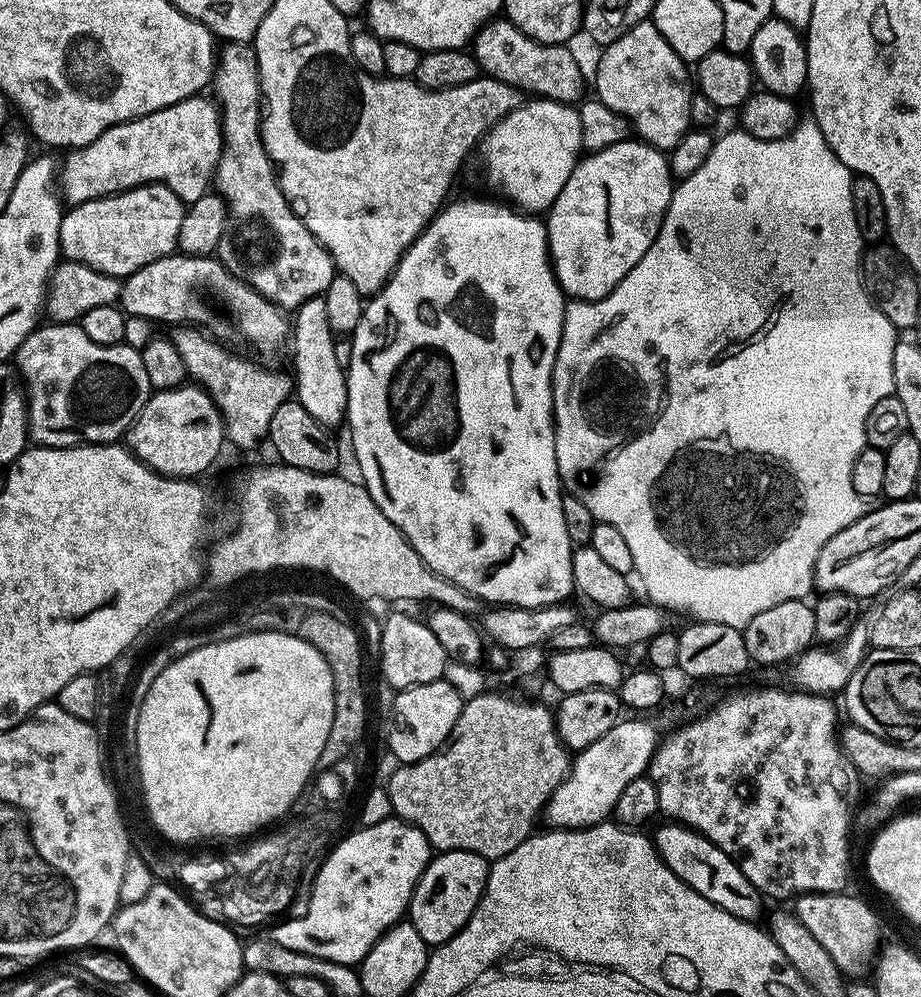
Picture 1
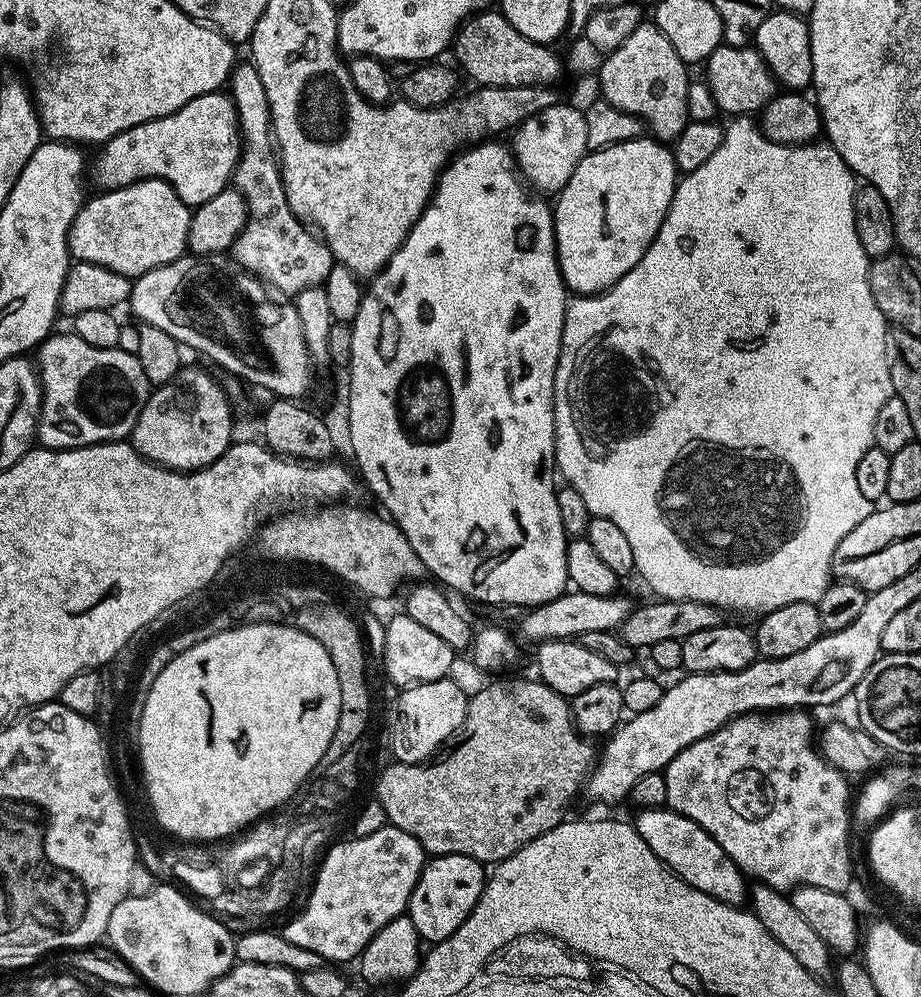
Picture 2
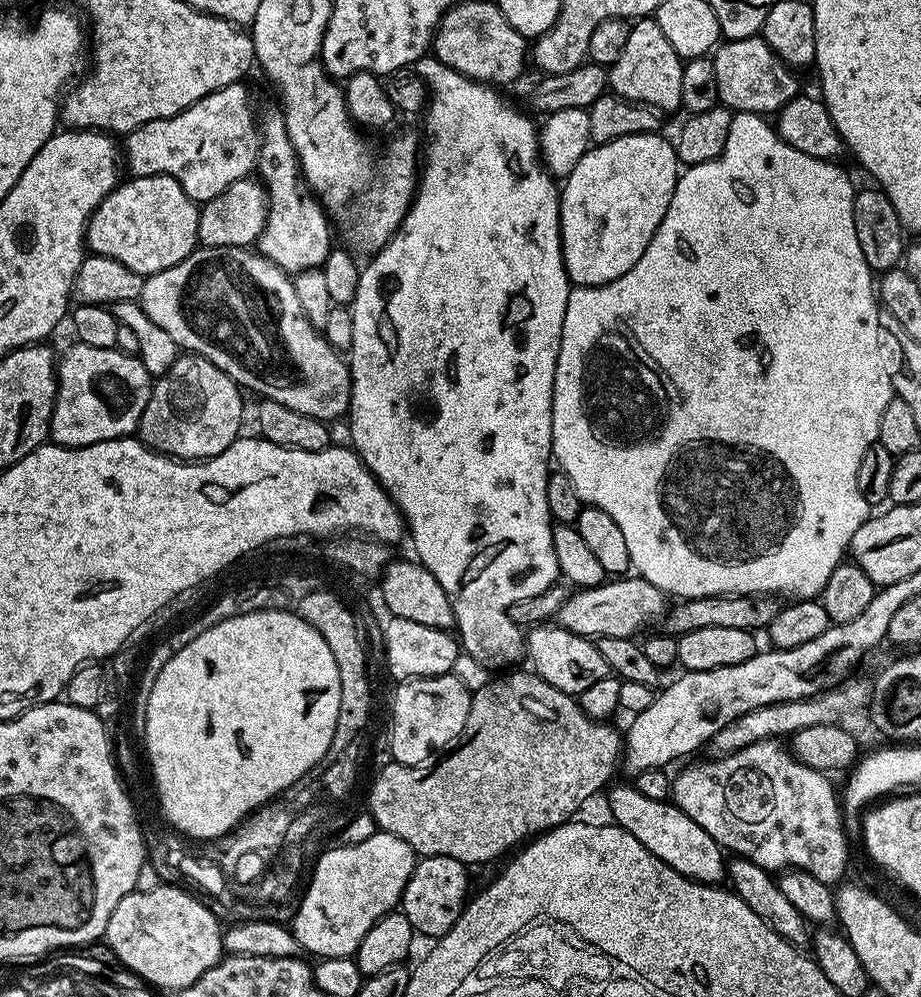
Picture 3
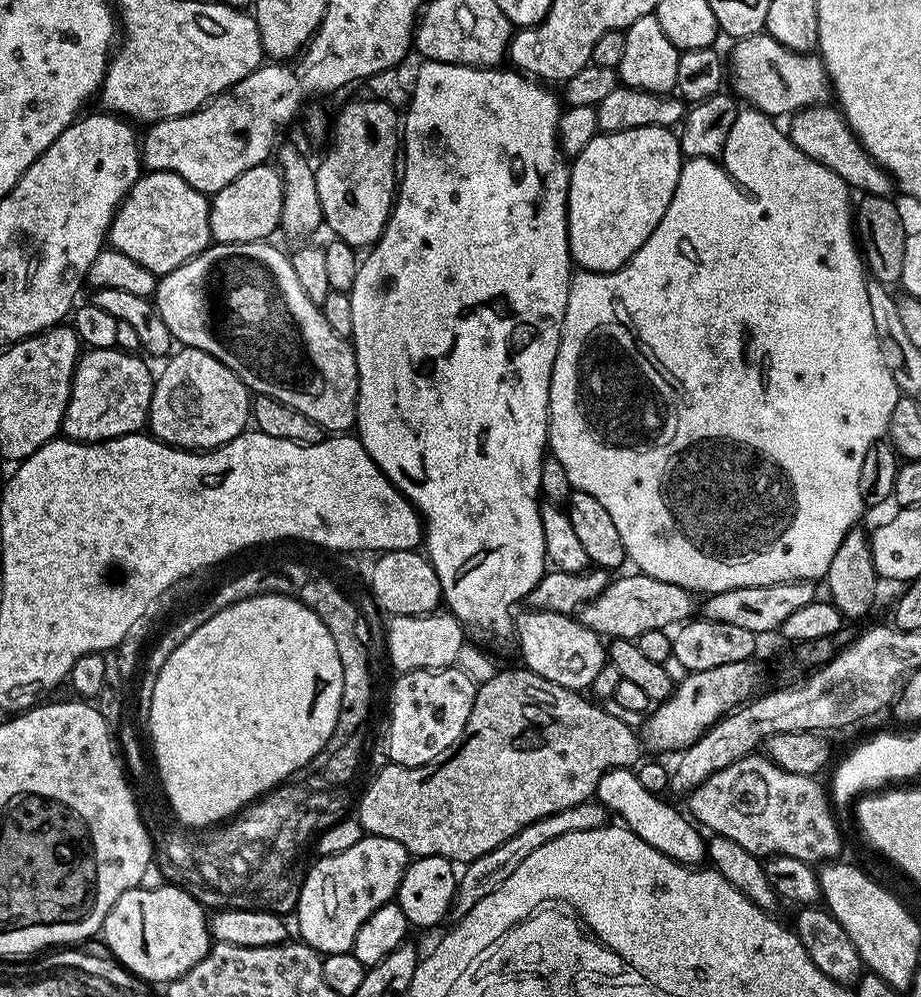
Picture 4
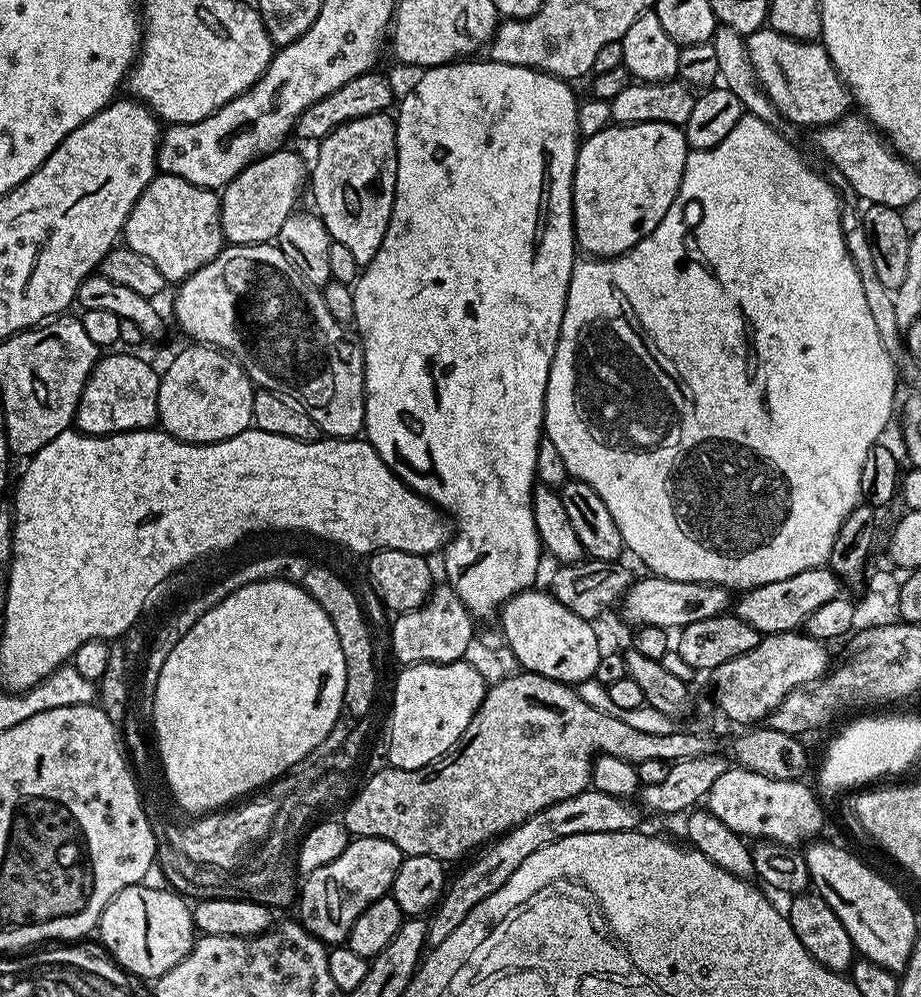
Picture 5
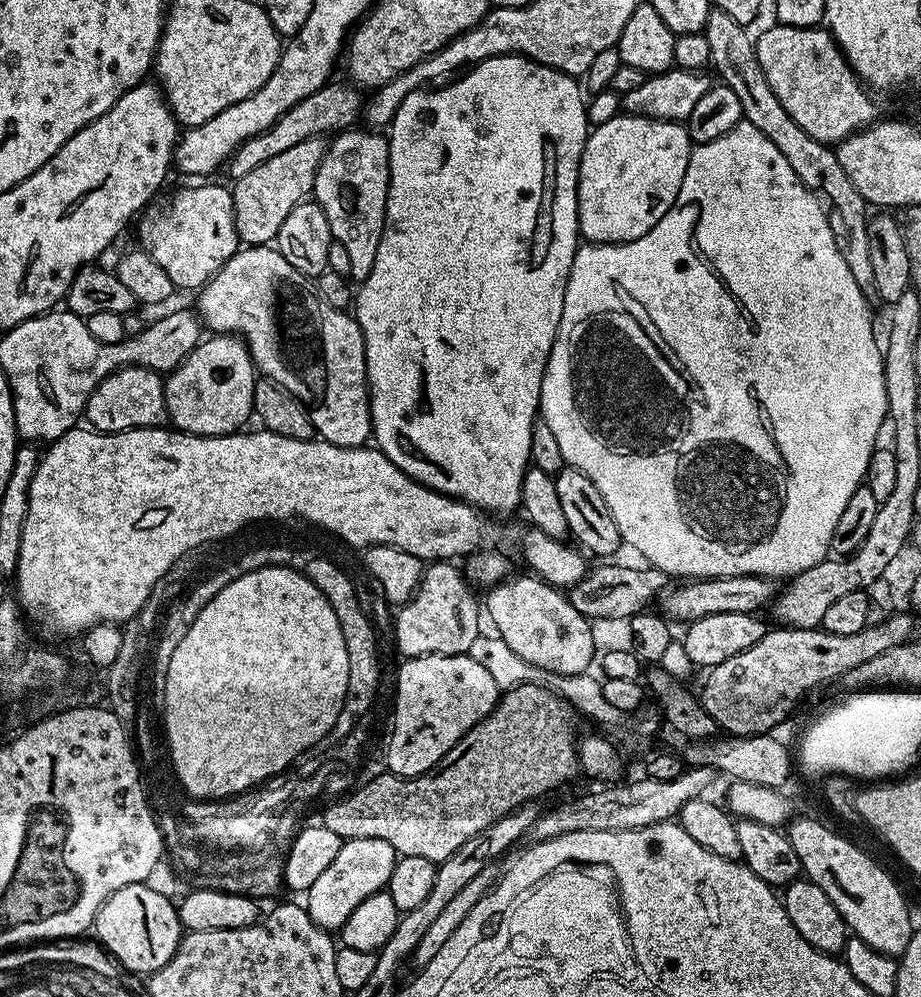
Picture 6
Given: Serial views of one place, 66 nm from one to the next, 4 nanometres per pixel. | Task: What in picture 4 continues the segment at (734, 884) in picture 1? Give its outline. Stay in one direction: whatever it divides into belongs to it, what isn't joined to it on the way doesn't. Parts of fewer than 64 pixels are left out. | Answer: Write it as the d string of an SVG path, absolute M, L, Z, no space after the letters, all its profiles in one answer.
M612 768L606 774L602 774L596 787L595 799L603 804L605 809L611 813L613 811L623 827L638 834L642 842L654 846L654 850L666 854L671 860L689 866L700 866L705 863L706 840L703 835L700 837L701 829L687 815L684 817L674 805L667 804L657 793L643 788L633 769Z

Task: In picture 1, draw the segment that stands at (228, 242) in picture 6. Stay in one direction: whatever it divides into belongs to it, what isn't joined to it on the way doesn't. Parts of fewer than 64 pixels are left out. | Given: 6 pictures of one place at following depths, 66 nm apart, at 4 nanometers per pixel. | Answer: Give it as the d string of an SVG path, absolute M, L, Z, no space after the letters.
M139 184L136 188L131 188L125 192L116 192L113 196L103 196L102 198L91 200L90 202L73 204L60 218L61 257L66 260L73 260L74 262L82 262L86 266L90 266L102 274L110 274L111 276L118 276L121 278L134 274L138 270L142 270L142 266L150 266L150 262L158 262L158 258L166 258L177 251L176 243L178 242L178 229L182 226L185 207L183 202L178 198L178 194L174 194L174 190L170 190L164 184Z

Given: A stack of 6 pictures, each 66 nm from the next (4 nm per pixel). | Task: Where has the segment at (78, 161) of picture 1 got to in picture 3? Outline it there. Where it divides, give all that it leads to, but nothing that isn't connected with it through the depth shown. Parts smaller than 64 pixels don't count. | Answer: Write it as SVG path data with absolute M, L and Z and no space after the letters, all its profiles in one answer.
M247 83L231 84L206 94L186 110L165 120L146 122L122 140L122 156L132 176L169 176L197 202L213 200L257 167L262 151L258 116L252 112Z

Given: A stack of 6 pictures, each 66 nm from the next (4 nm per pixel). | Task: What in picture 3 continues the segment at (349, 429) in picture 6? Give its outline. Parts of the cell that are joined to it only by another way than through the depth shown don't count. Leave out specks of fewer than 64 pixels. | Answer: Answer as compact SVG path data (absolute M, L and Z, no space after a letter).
M200 246L185 260L178 262L178 266L170 266L158 274L147 277L142 286L142 294L138 303L144 307L146 314L152 321L158 322L158 326L162 326L162 330L166 330L166 334L170 334L170 338L174 338L174 342L180 345L181 349L198 356L204 356L210 362L214 362L214 366L218 366L218 370L225 372L235 384L240 385L241 389L248 391L249 388L250 391L257 392L257 397L282 402L282 406L290 406L290 410L298 410L298 414L306 414L315 420L333 422L332 420L338 419L343 412L345 415L351 409L352 369L349 361L333 349L326 337L312 325L310 318L306 316L306 310L302 310L302 302L298 302L298 294L294 294L292 281L293 277L289 273L284 272L274 262L267 260L261 252L253 250L251 247L205 248Z

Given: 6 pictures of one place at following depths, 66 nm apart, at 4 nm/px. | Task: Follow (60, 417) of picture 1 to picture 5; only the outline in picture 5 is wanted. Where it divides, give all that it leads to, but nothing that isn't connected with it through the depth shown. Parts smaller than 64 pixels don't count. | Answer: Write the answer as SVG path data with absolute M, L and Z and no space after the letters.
M116 350L101 355L82 390L75 427L88 436L113 436L115 432L151 429L157 423L160 377L159 371L155 372L146 361L139 360L136 354Z

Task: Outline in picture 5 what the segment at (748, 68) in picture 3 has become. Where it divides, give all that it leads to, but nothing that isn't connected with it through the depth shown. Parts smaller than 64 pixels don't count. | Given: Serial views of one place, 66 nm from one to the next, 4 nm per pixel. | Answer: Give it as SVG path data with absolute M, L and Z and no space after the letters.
M767 26L751 32L746 39L754 74L758 74L758 82L785 121L815 130L824 124L836 124L843 116L849 115L849 90L832 65L823 43L795 40Z

